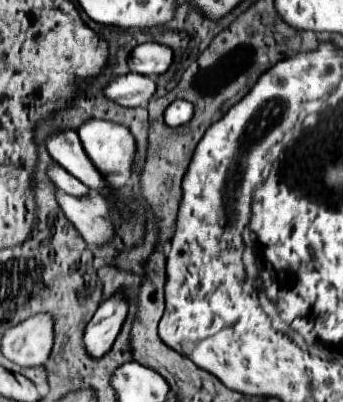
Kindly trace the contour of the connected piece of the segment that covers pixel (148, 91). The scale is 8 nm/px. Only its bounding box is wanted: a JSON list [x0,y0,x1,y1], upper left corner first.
[105,73,157,107]

